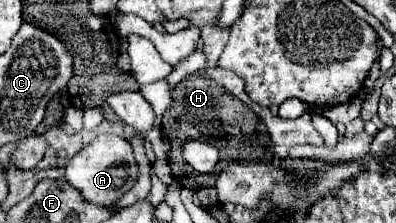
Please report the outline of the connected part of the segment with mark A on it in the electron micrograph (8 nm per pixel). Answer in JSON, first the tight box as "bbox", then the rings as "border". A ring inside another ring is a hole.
{"bbox":[65,134,139,206],"border":[[[101,134],[91,144],[81,148],[65,168],[65,180],[75,186],[85,200],[111,206],[119,200],[139,178],[139,164],[135,160],[129,140],[115,134]]]}

